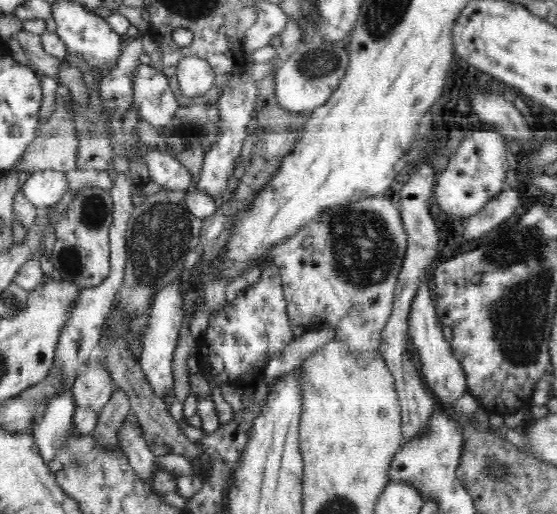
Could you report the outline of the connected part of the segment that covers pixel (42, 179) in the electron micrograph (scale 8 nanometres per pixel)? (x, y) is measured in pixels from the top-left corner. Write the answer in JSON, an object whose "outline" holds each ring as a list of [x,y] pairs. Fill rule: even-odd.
{"outline":[[[51,169],[31,173],[22,187],[24,196],[38,209],[57,203],[67,189],[65,173]]]}

